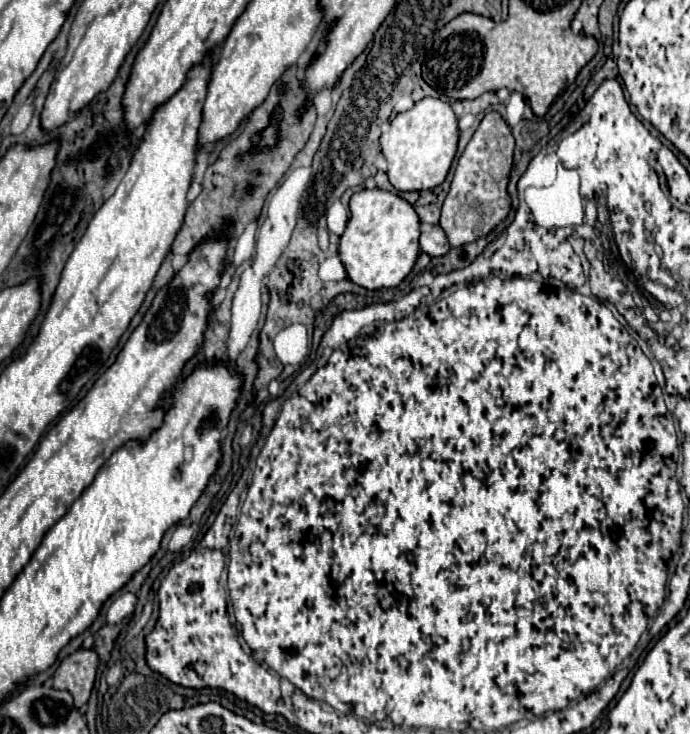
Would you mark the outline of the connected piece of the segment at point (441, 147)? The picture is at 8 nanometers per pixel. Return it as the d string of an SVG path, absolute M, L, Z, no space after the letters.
M423 98L411 110L397 114L381 134L381 150L387 158L387 176L395 190L429 190L439 186L453 164L459 144L459 120L453 106L439 98Z

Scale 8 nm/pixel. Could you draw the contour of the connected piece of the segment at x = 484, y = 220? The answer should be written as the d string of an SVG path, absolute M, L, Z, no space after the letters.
M489 112L481 120L477 132L469 140L465 152L461 154L451 190L443 202L439 226L445 230L453 248L485 238L497 224L501 224L511 212L511 196L507 192L511 166L513 166L515 138L499 112Z

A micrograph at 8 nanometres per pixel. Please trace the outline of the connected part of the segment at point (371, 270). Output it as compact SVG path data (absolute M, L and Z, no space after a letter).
M365 188L351 196L351 218L339 242L339 256L347 268L347 278L363 288L395 288L413 270L421 246L421 222L415 208L395 192Z

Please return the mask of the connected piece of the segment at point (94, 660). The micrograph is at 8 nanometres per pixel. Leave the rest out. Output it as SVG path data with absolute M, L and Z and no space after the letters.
M77 650L75 654L69 654L61 666L57 668L53 676L53 686L59 690L69 690L75 698L75 706L85 712L87 700L93 692L95 676L97 676L99 656L95 650Z

